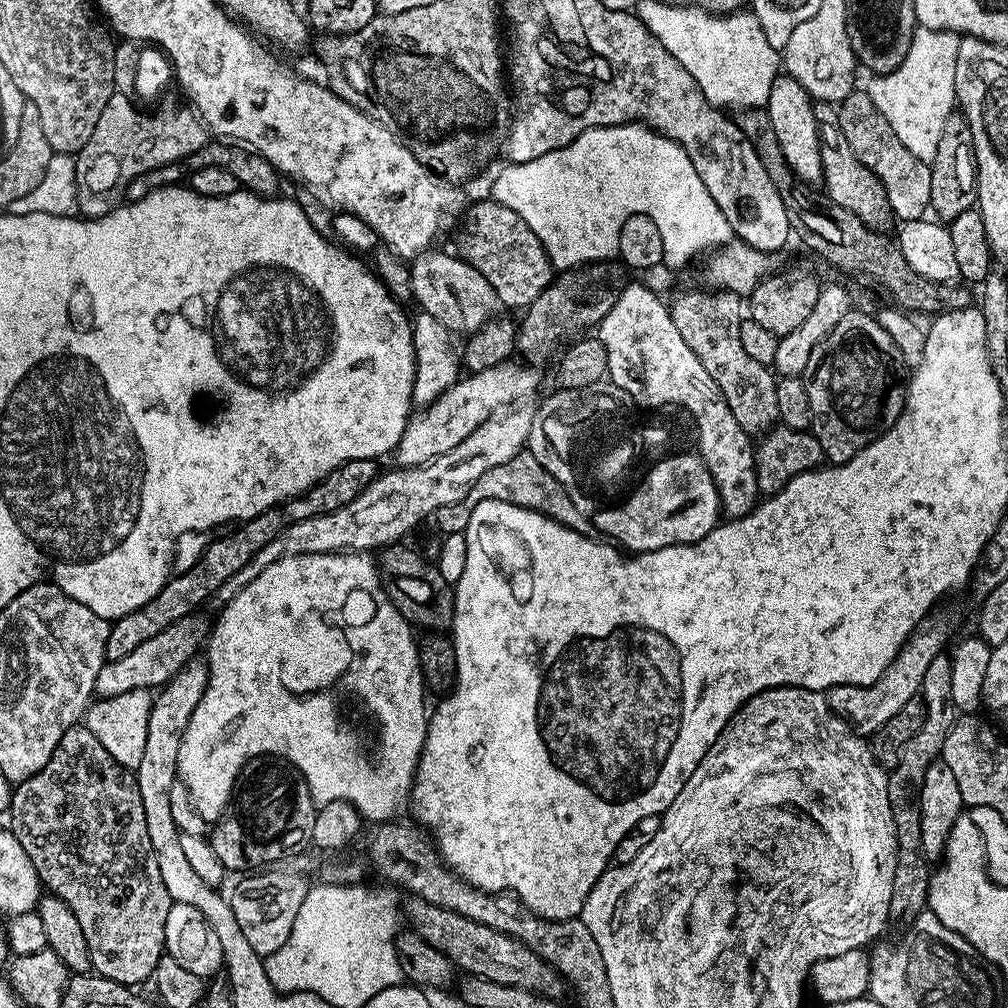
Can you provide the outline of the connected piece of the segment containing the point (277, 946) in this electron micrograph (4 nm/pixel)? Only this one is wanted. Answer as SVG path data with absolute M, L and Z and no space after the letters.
M260 870L255 874L245 875L241 879L245 880L233 892L230 892L234 918L238 918L238 926L246 938L246 942L250 942L250 946L254 946L254 950L261 958L266 958L270 954L282 950L286 938L290 938L294 918L298 918L298 906L302 906L310 887L309 881L304 881L305 877L295 870L289 870L289 872L272 871L276 870Z

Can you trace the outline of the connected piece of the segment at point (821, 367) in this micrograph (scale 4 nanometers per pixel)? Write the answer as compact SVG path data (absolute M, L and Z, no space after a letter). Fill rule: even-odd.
M859 310L847 312L842 322L838 322L834 330L830 330L830 334L826 334L826 338L822 338L814 350L810 350L810 362L806 362L806 370L802 373L806 398L810 400L810 431L818 446L822 446L824 460L829 465L853 460L871 440L877 440L887 428L894 426L904 409L906 395L906 376L900 373L900 368L902 361L890 334L882 330L875 315L867 316Z

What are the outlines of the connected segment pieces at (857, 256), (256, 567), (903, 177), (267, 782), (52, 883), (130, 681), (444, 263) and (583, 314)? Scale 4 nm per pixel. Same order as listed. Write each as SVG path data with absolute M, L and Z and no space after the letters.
M741 108L735 114L737 116L734 116L734 122L738 130L742 130L746 142L754 146L758 162L762 162L766 174L770 174L770 182L774 182L778 195L782 198L782 206L786 206L789 229L793 233L801 232L800 240L810 251L817 252L822 259L844 272L857 272L858 275L873 280L892 299L889 301L895 307L909 314L939 314L945 310L953 312L973 303L967 287L959 283L930 282L914 274L914 270L910 270L910 262L902 258L899 243L895 239L887 240L883 231L869 228L862 222L862 218L858 218L858 214L850 214L850 210L835 204L823 191L799 183L790 166L786 166L786 158L782 158L782 146L778 146L778 137L774 135L770 114L764 108Z
M517 402L496 412L490 418L486 418L486 422L482 422L482 426L478 426L474 430L474 434L470 434L470 438L458 442L458 446L454 446L454 450L434 458L428 464L418 464L415 468L396 466L393 467L393 472L381 471L376 480L370 482L370 486L366 486L366 490L362 490L362 494L358 494L358 498L354 498L354 502L346 502L346 506L342 506L330 514L318 514L314 518L306 518L302 522L287 524L276 535L274 542L266 542L266 546L262 546L262 550L258 550L258 554L254 554L254 558L249 564L242 566L242 570L238 570L238 574L231 576L222 585L218 593L219 599L222 598L221 601L224 602L233 600L246 585L254 582L254 578L258 578L258 574L262 574L262 570L266 570L266 566L287 556L326 554L327 552L368 554L373 550L387 548L390 544L403 541L404 535L414 531L427 516L428 519L435 517L436 511L442 506L458 503L468 493L470 486L474 486L474 482L478 482L478 478L482 478L482 474L486 474L486 470L494 470L494 466L502 466L502 462L510 462L510 458L514 458L514 454L525 451L528 442L527 435L530 434L532 420L535 418L537 410L535 403L528 403L532 402Z
M854 90L838 105L838 123L842 134L846 134L846 142L850 142L850 150L880 180L886 192L888 206L897 221L922 220L930 208L930 164L927 160L914 158L902 142L890 130L890 122L878 114L878 106L874 106L867 91Z
M280 756L248 760L243 775L242 786L233 791L223 816L210 828L210 843L214 854L218 854L218 862L224 869L233 868L239 874L275 865L272 863L287 852L295 853L295 848L311 837L318 807L312 801L304 775Z
M73 726L62 734L62 742L58 742L50 762L38 774L15 785L11 816L10 831L22 842L22 850L26 850L36 868L41 885L74 910L74 918L78 918L86 938L91 971L129 986L151 981L158 962L166 954L166 914L170 914L174 901L166 894L162 874L158 874L135 775L106 754L106 746L90 734L87 726Z
M193 614L174 622L162 634L154 634L154 638L149 638L147 642L142 642L142 646L134 646L126 658L108 660L98 670L96 679L95 695L100 698L126 694L130 690L146 688L149 690L159 689L168 683L168 680L182 668L184 663L193 659L196 652L201 651L206 637L210 632L209 621L204 621L200 614Z
M429 250L421 252L411 261L412 300L420 303L433 321L448 328L449 333L464 332L471 334L481 328L487 320L493 319L498 312L496 291L459 255Z
M601 262L563 269L552 283L546 286L546 290L542 290L542 294L538 294L538 298L534 298L534 302L523 309L521 316L524 317L519 317L518 320L515 351L521 352L525 356L521 357L529 365L536 366L539 365L539 360L547 358L548 348L554 347L559 340L567 341L591 329L588 328L591 324L592 327L599 325L602 317L608 313L608 305L624 287L624 275L626 269L619 262Z

